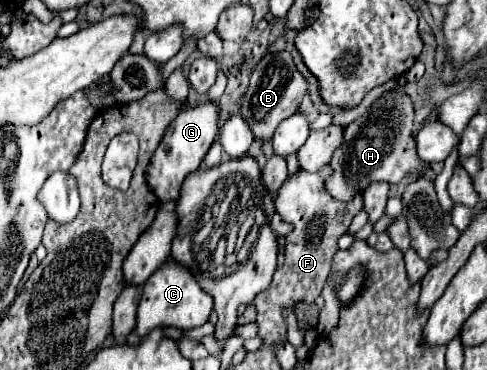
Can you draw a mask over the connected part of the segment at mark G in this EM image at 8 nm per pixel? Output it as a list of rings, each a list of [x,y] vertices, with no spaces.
[[[204,102],[194,108],[186,108],[170,122],[166,134],[162,136],[162,142],[158,144],[146,168],[146,182],[160,202],[170,202],[178,198],[182,182],[186,180],[186,176],[190,176],[200,168],[216,134],[218,134],[218,106],[214,102]]]

